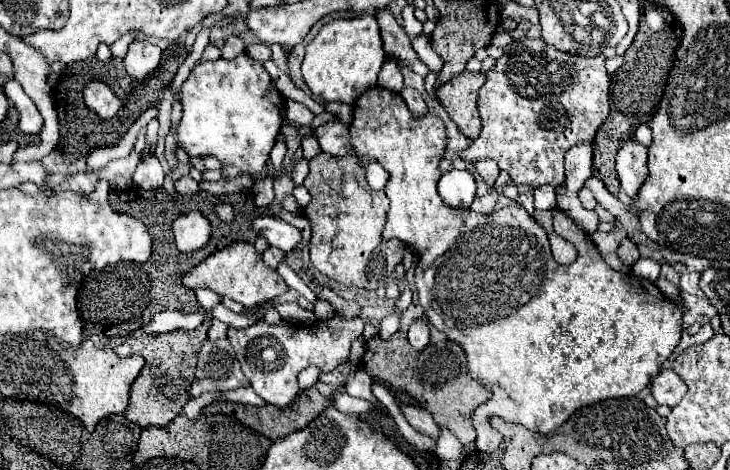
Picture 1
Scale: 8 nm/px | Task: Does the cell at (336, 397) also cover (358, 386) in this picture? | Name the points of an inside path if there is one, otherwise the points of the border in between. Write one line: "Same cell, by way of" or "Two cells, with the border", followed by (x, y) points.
Two cells, with the border (345, 391), (347, 391), (347, 394), (350, 394), (351, 396), (372, 402), (372, 405), (375, 406)

